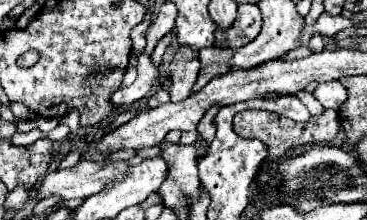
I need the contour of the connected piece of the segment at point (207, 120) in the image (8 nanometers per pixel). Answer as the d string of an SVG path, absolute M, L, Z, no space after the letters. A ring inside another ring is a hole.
M216 105L210 108L200 120L200 124L198 124L198 134L200 134L202 142L204 142L204 146L210 146L210 142L214 138L214 118L221 107L221 105Z

